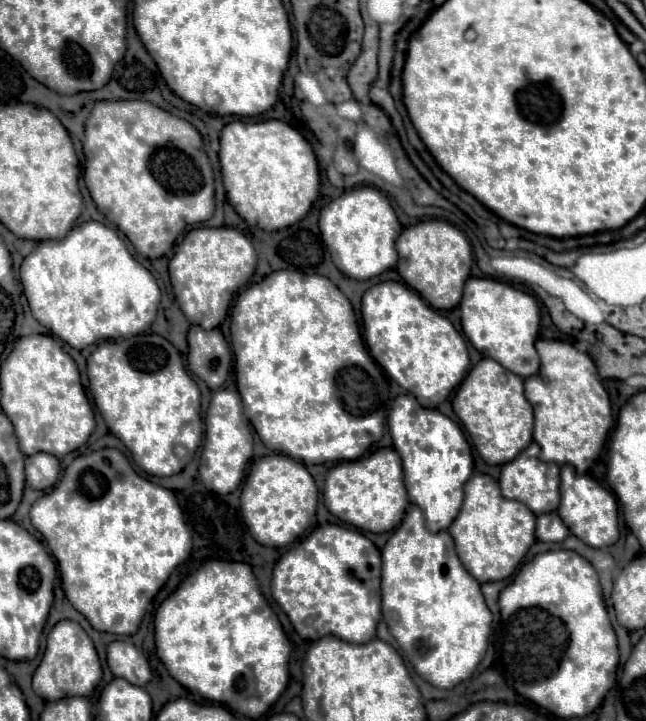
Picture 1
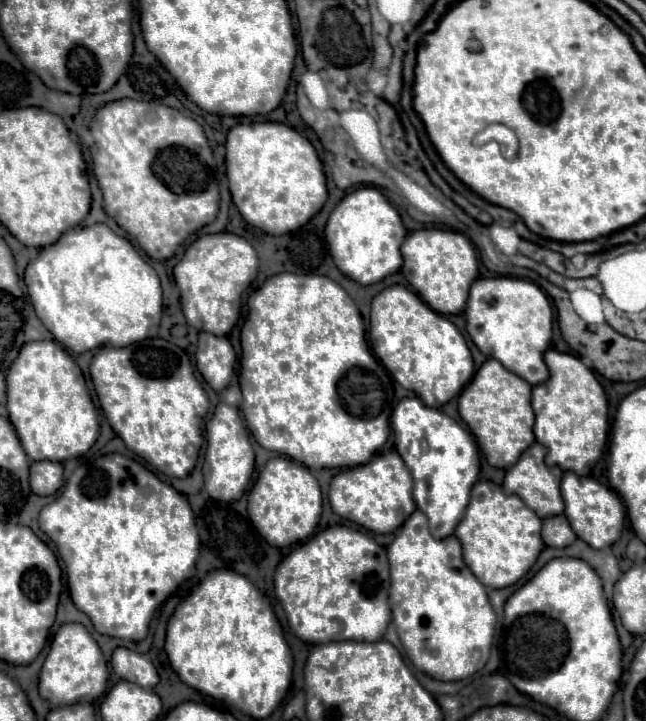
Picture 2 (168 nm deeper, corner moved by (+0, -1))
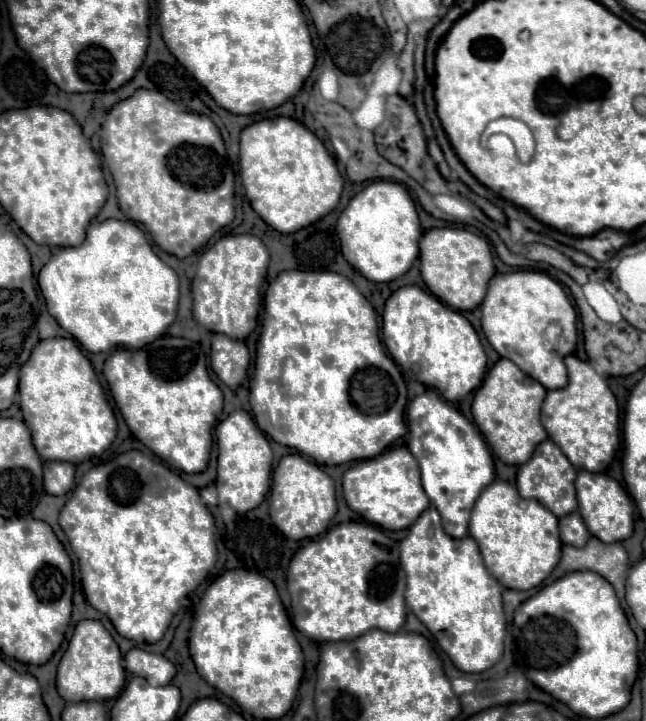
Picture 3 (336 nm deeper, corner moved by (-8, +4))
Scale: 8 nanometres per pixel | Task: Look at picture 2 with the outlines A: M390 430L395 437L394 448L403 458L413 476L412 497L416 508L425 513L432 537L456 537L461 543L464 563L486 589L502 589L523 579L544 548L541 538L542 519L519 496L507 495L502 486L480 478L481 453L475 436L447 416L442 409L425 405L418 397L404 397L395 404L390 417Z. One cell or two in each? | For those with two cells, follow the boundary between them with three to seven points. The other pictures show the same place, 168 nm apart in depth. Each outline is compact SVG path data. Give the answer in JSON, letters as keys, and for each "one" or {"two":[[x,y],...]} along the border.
{"A":{"two":[[479,477],[471,487],[469,500],[463,515],[454,528],[454,535]]}}

